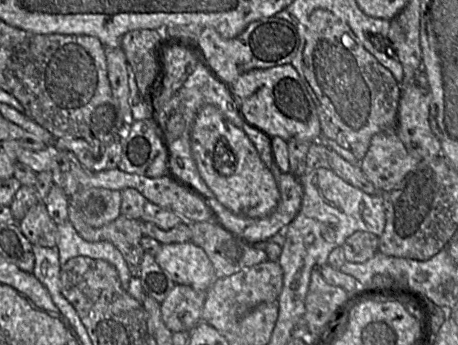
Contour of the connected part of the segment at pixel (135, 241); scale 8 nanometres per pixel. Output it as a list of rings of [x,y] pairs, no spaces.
[[[69,198],[68,221],[80,236],[89,242],[112,243],[121,252],[132,277],[139,277],[141,261],[145,254],[141,245],[144,237],[142,231],[144,222],[141,219],[129,219],[120,215],[114,221],[95,228],[85,222],[80,211]]]

